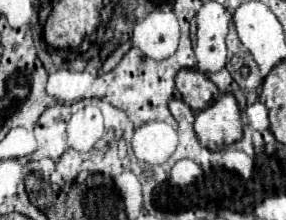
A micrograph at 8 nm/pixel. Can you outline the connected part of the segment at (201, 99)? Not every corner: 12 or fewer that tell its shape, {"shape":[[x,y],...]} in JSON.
{"shape":[[181,69],[175,85],[193,111],[219,99],[217,85],[205,73]]}

